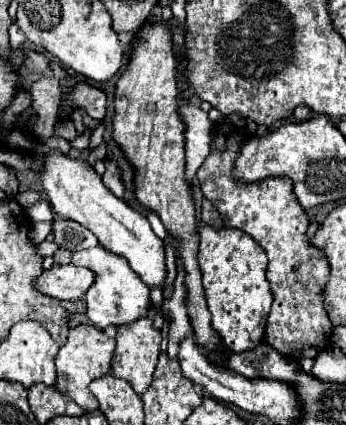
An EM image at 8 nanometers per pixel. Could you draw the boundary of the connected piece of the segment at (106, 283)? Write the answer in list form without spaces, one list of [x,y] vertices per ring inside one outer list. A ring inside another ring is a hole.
[[[94,246],[90,250],[80,250],[74,252],[72,256],[72,264],[76,266],[84,266],[88,270],[94,272],[94,282],[92,288],[86,292],[86,304],[88,304],[88,318],[98,326],[98,328],[106,328],[110,324],[120,326],[120,324],[128,324],[132,320],[144,318],[148,316],[152,302],[150,302],[150,288],[140,280],[140,276],[128,266],[128,260],[108,252],[102,246]]]

